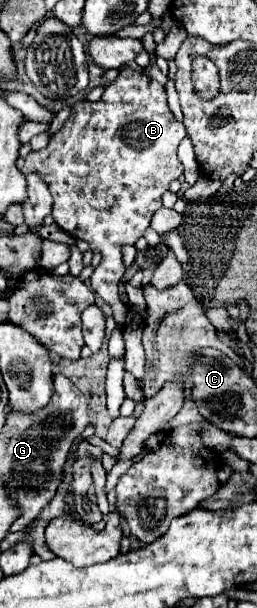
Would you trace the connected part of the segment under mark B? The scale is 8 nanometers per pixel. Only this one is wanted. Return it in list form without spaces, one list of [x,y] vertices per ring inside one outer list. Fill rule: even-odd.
[[[132,67],[120,71],[116,81],[104,89],[100,101],[78,101],[74,107],[76,109],[48,147],[44,151],[30,151],[30,155],[18,159],[16,165],[22,173],[38,171],[42,175],[54,197],[54,221],[74,239],[86,241],[90,251],[100,253],[102,259],[90,277],[90,285],[92,291],[112,307],[116,323],[124,325],[128,307],[118,297],[118,285],[126,267],[120,247],[134,245],[144,235],[154,211],[162,207],[162,195],[168,191],[170,183],[182,175],[182,163],[176,157],[176,149],[186,137],[186,129],[172,117],[162,85]]]

